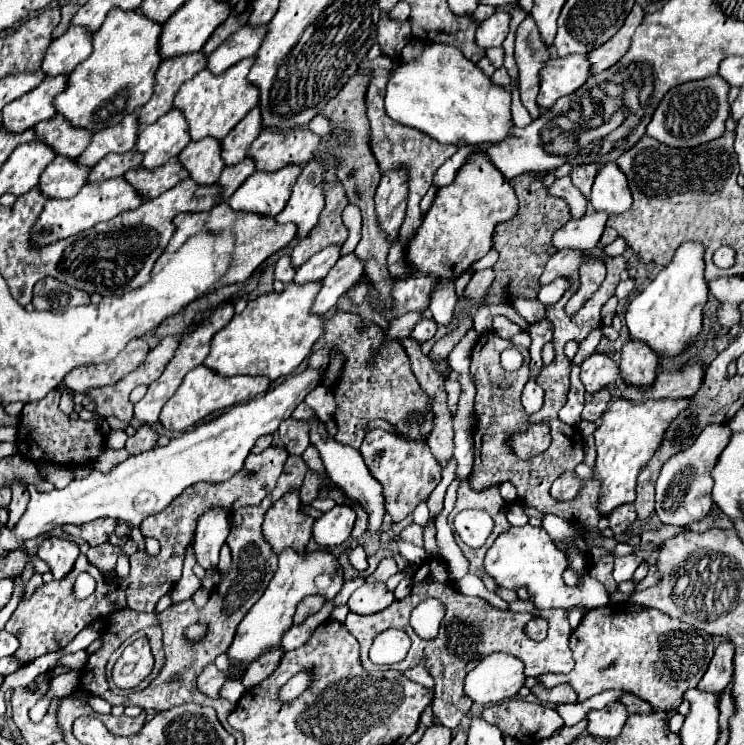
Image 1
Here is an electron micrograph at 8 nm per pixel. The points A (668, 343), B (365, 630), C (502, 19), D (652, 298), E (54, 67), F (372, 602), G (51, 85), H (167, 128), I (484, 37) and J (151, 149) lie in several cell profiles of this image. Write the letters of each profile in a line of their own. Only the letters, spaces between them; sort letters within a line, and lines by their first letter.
A D
B
C I
E
F
G
H J

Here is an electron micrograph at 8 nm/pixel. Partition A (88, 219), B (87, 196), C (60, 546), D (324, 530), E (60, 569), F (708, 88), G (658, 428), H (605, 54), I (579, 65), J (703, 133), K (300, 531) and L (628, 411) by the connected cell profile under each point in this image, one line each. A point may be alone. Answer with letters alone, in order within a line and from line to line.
A B
C E
D
F J
G L
H
I
K

